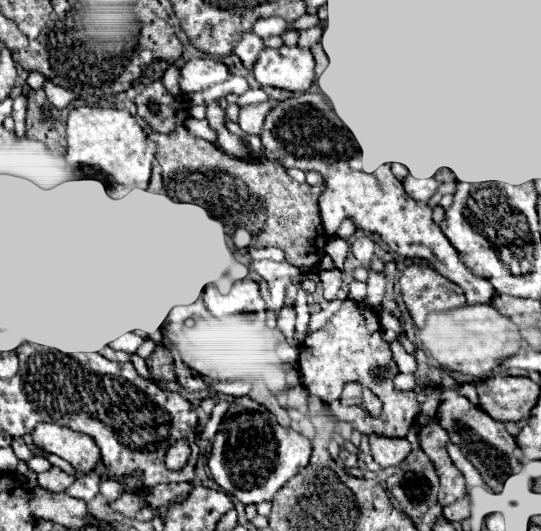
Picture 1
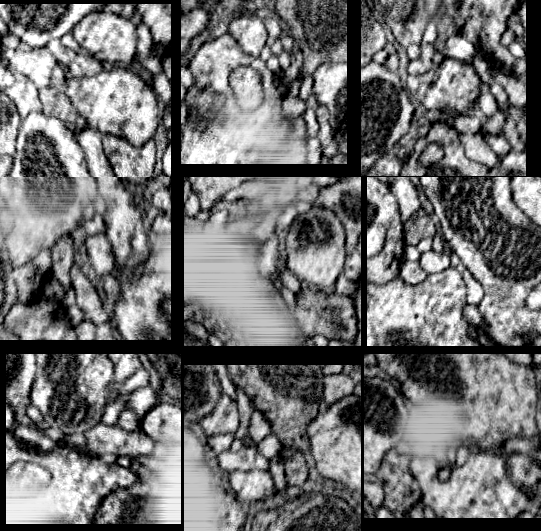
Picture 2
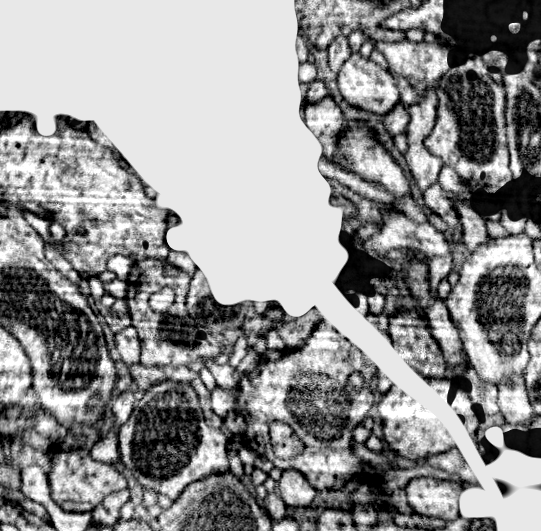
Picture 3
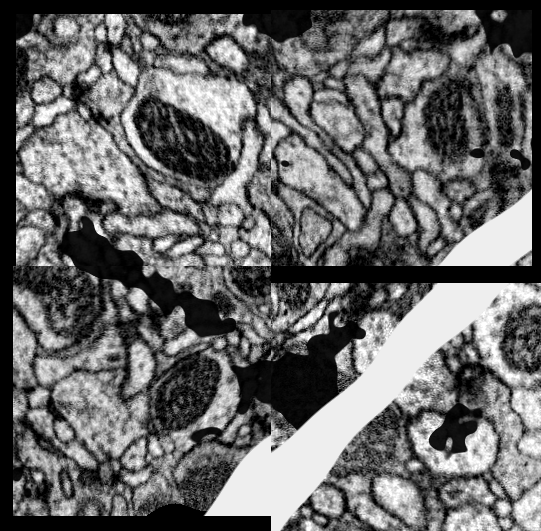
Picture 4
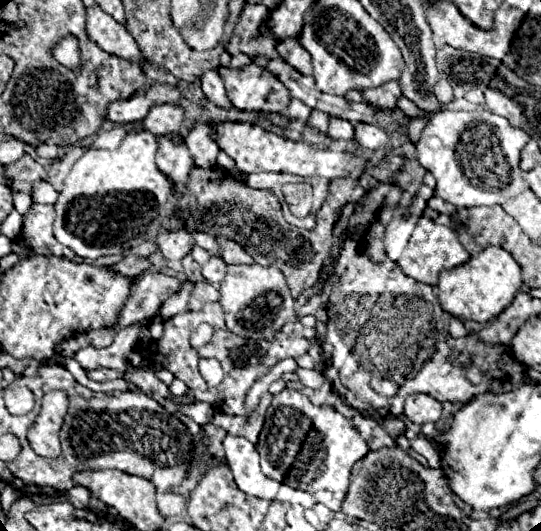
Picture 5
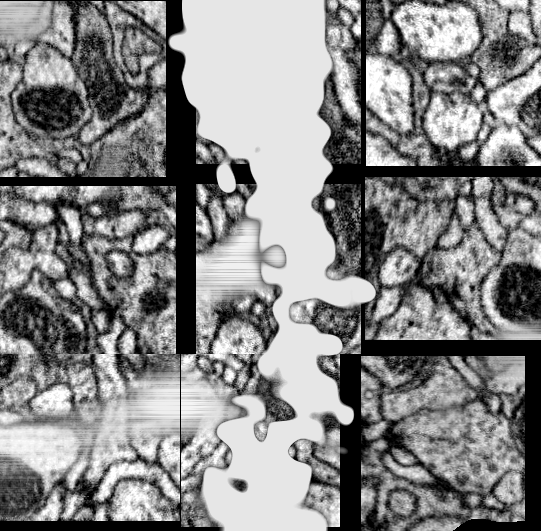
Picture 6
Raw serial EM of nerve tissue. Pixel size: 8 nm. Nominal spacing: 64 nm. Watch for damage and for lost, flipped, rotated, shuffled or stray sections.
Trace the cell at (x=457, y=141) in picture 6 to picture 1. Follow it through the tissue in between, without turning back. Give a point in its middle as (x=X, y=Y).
(x=503, y=396)

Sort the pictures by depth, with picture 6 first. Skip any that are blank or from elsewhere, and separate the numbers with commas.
6, 4, 5, 3, 2, 1

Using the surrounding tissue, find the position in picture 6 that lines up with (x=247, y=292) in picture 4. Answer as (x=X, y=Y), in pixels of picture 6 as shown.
(x=37, y=124)

